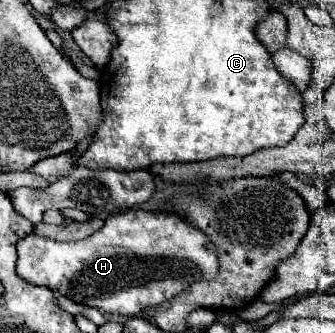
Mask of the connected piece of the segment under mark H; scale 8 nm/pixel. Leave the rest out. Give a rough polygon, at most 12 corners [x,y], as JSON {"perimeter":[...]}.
{"perimeter":[[126,211],[82,241],[28,235],[20,279],[136,317],[218,271],[172,213]]}

